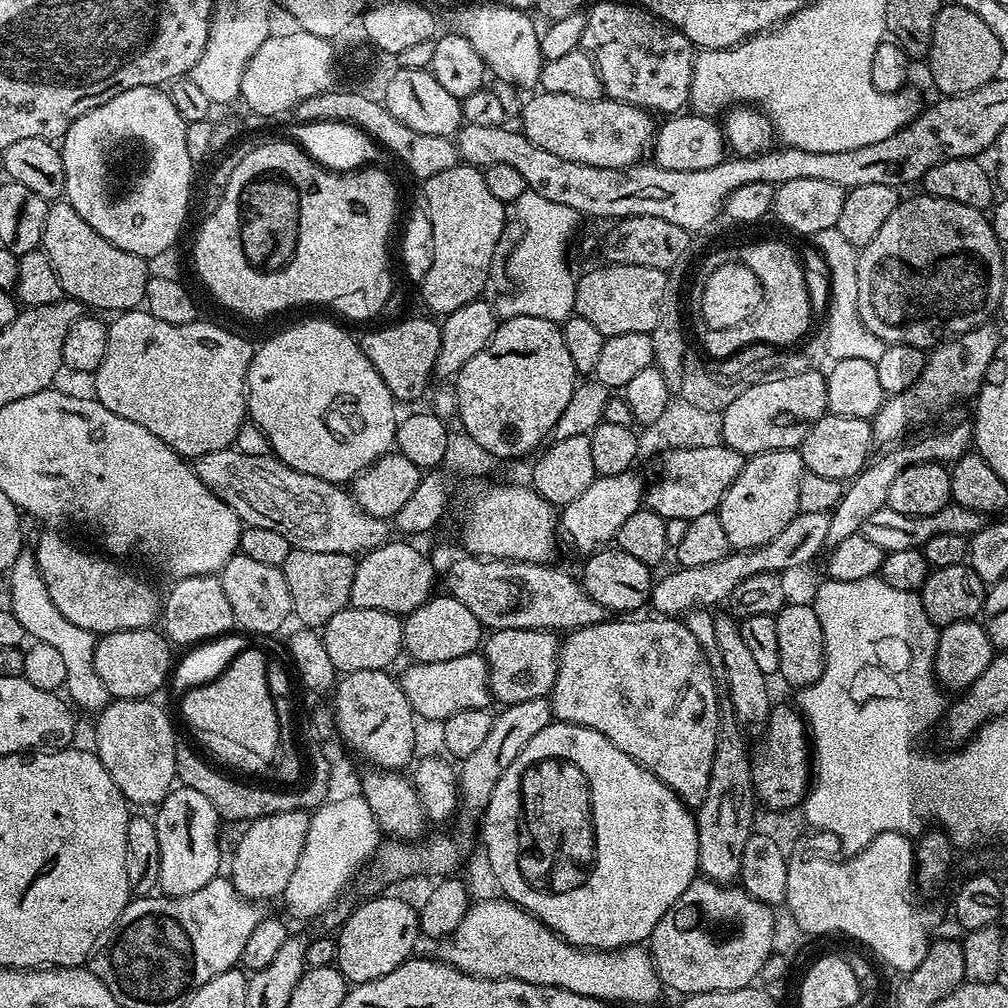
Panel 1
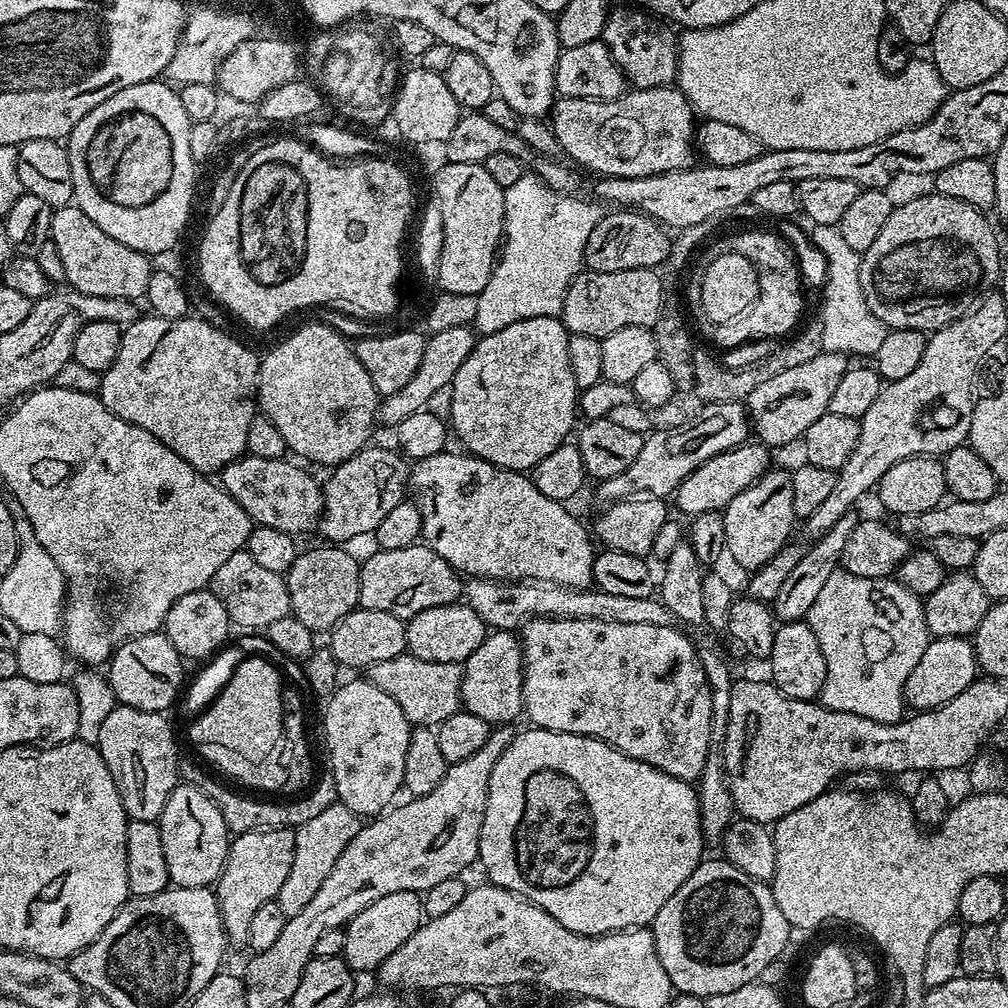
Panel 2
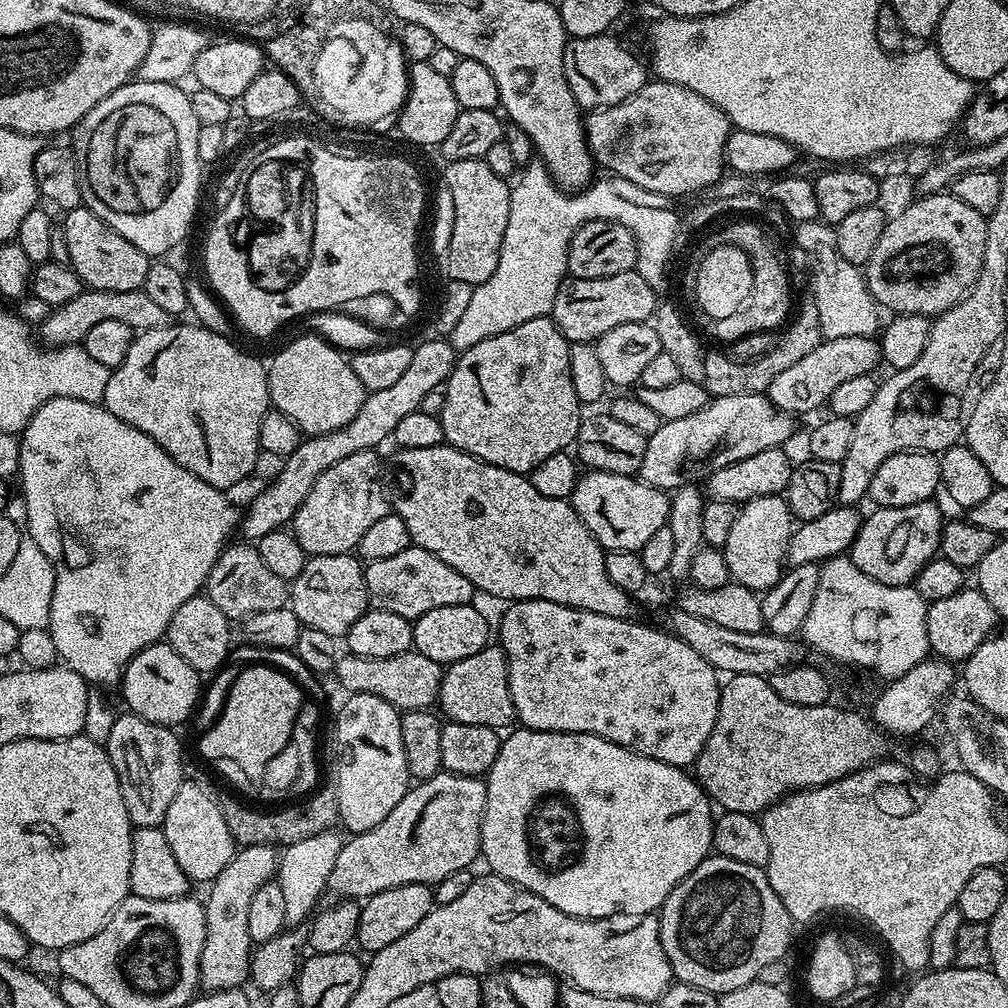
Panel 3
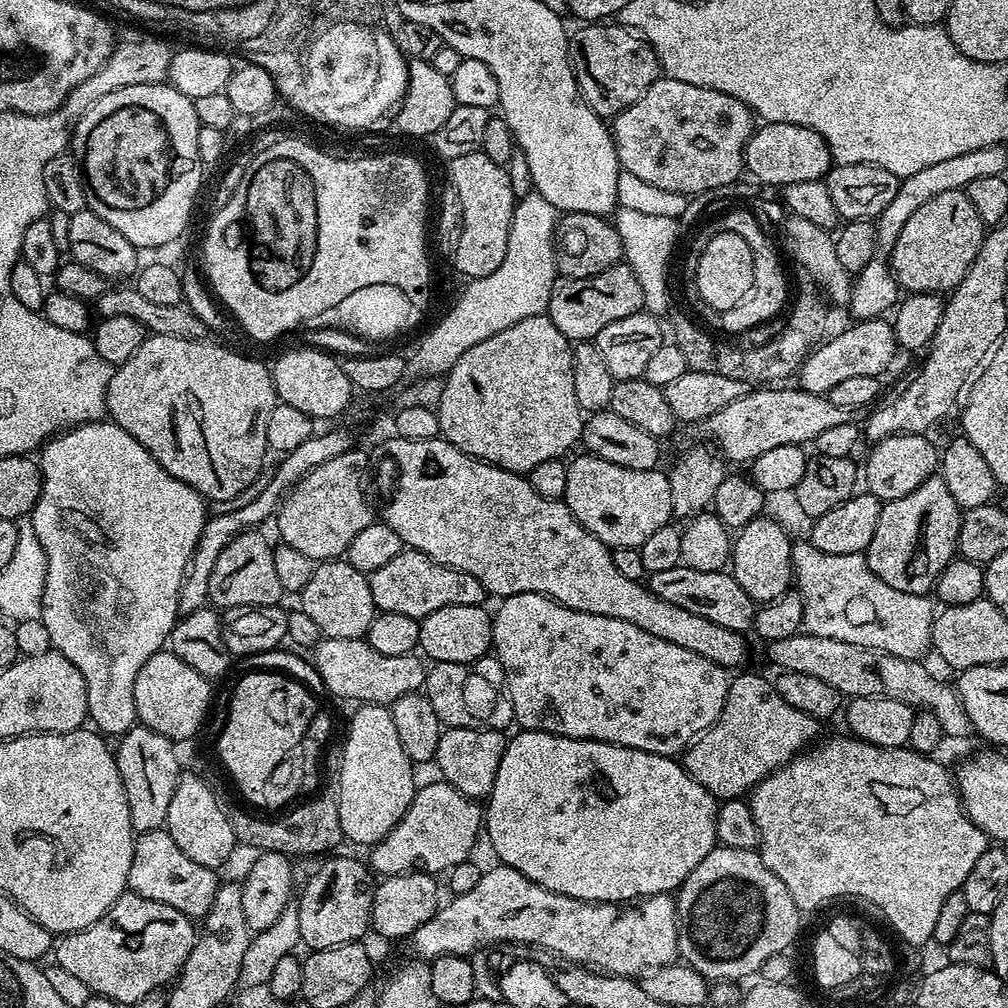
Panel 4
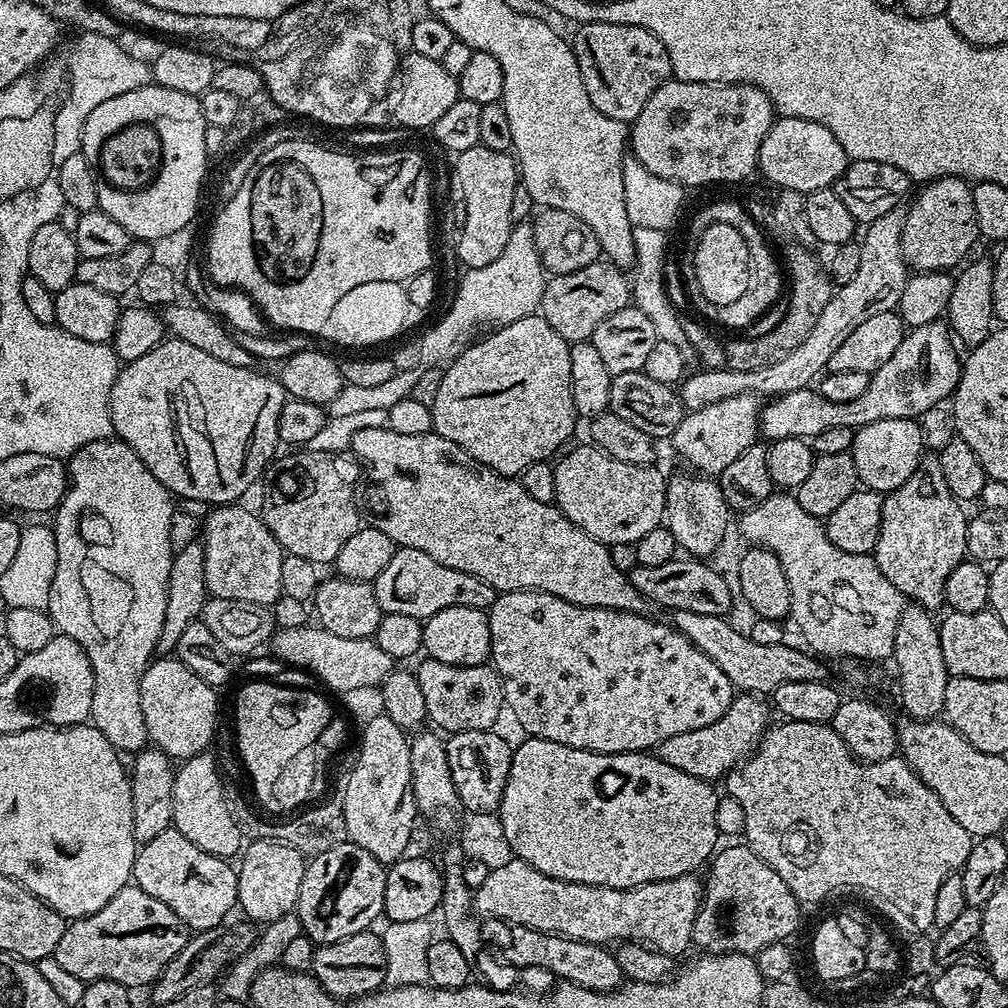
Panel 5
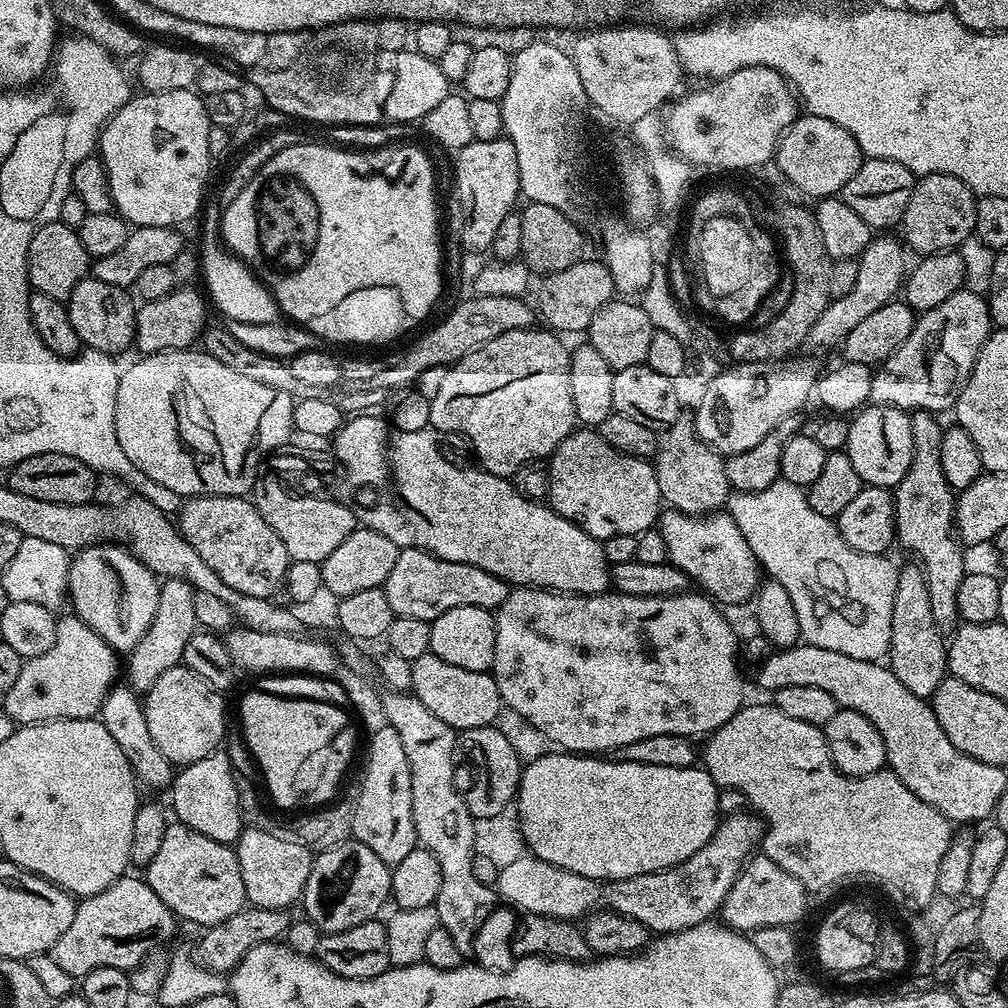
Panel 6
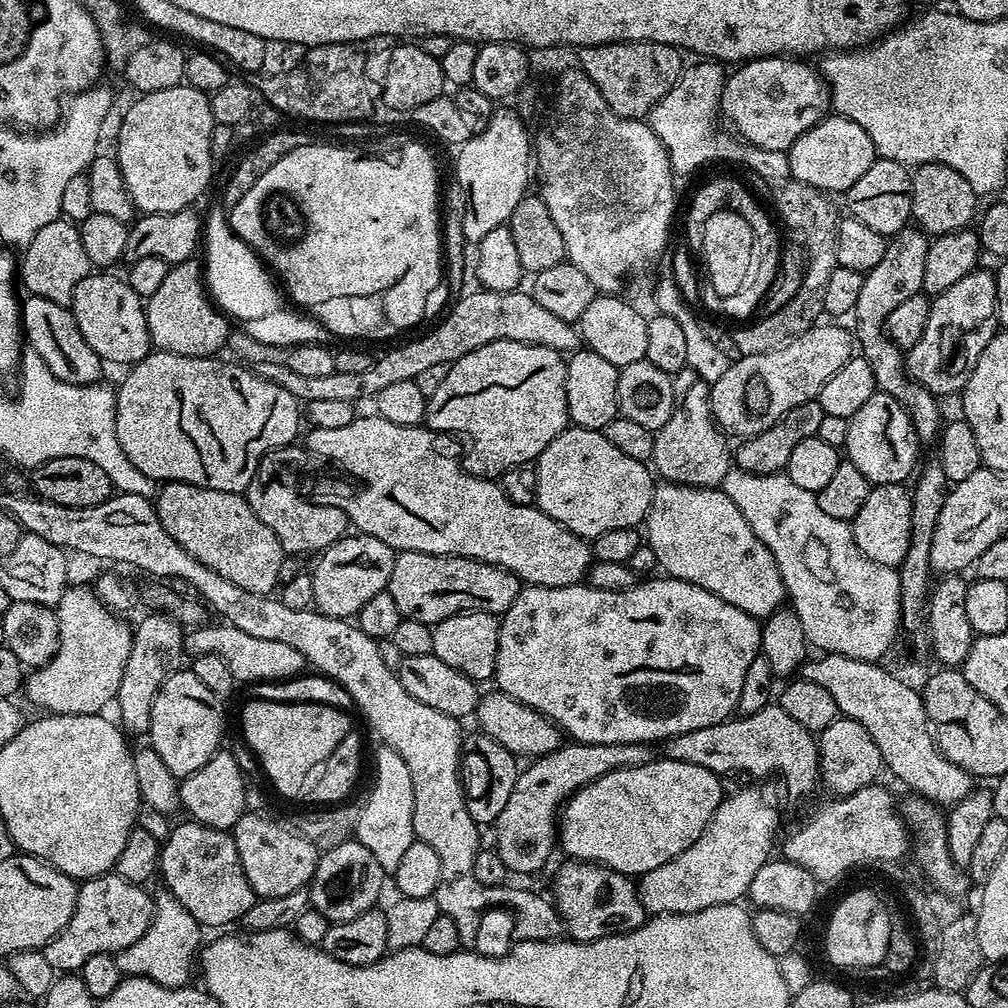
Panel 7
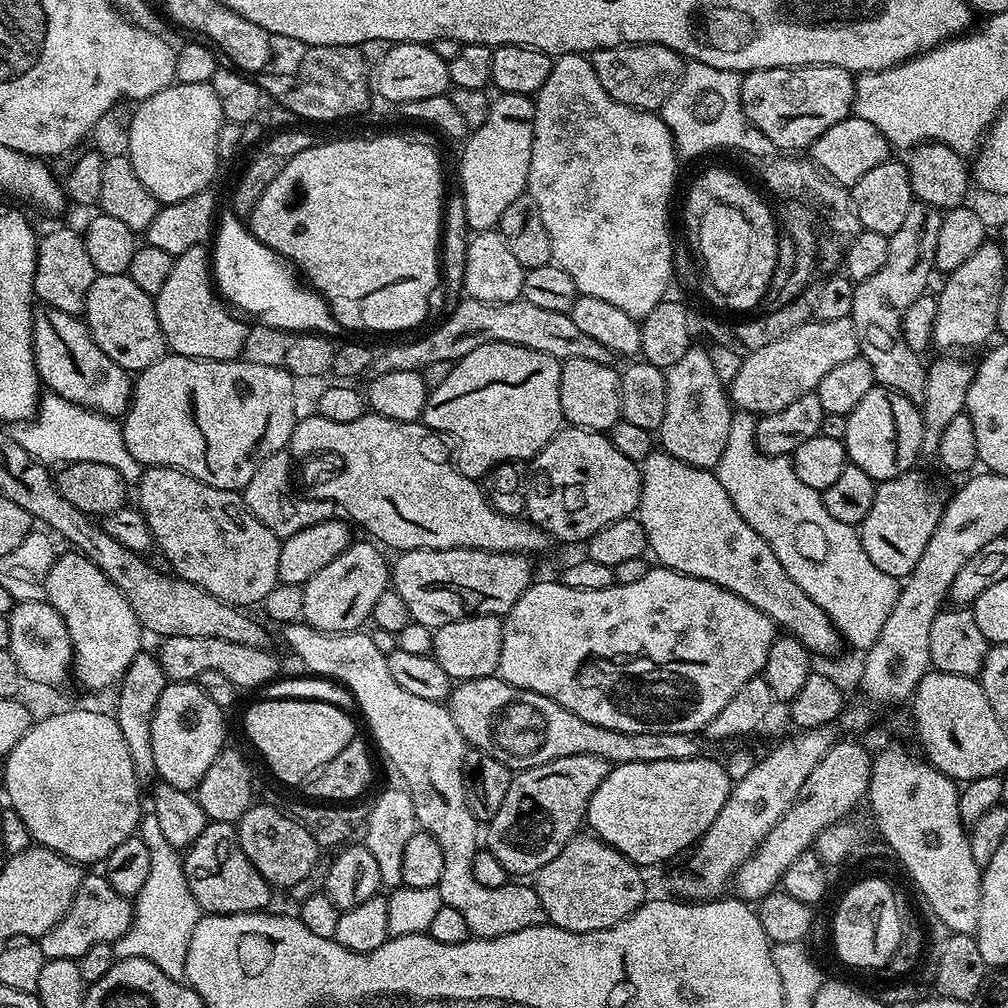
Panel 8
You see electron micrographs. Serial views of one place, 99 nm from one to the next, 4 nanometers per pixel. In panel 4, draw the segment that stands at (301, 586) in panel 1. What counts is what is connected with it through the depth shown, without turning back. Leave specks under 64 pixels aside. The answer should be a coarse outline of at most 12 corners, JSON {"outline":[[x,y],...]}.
{"outline":[[319,561],[298,608],[321,637],[367,637],[378,611],[365,573]]}

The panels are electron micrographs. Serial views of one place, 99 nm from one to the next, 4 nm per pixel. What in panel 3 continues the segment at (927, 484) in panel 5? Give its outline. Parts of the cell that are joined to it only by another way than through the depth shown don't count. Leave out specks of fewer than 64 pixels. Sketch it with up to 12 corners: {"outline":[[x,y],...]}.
{"outline":[[932,500],[877,507],[850,549],[862,574],[908,586],[937,559]]}

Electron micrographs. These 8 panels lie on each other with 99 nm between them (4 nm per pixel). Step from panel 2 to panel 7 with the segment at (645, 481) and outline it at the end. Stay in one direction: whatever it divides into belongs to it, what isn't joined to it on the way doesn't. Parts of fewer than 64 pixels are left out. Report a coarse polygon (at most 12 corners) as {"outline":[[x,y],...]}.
{"outline":[[995,275],[932,300],[906,371],[937,398],[963,393],[997,331]]}

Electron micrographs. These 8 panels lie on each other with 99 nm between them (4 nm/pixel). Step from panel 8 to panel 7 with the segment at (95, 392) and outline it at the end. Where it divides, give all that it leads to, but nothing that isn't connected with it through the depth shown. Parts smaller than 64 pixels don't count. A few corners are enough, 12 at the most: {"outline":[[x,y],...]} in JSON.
{"outline":[[28,296],[27,345],[56,378],[101,379],[100,356],[69,305]]}

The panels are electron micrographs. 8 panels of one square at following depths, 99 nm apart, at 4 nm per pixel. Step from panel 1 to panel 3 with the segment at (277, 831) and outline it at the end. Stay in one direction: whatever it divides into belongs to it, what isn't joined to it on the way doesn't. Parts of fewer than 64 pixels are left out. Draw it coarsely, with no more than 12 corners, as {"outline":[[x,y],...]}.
{"outline":[[245,844],[210,882],[200,988],[240,988],[254,890],[278,852]]}

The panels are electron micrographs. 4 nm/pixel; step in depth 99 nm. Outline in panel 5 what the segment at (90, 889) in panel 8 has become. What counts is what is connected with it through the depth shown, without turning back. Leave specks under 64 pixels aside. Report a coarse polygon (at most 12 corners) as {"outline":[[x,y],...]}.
{"outline":[[128,883],[67,925],[74,978],[151,986],[190,930]]}

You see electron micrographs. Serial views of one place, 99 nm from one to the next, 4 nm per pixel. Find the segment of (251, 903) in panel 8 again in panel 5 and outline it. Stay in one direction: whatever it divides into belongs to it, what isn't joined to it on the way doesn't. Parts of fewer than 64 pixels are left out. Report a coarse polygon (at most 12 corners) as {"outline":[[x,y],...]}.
{"outline":[[170,827],[132,880],[193,933],[237,907],[237,869]]}

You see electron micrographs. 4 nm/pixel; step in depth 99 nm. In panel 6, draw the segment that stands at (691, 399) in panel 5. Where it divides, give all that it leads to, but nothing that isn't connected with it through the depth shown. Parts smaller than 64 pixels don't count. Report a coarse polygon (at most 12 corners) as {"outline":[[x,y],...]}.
{"outline":[[873,235],[850,294],[835,297],[809,349],[843,345],[874,310],[897,299],[906,248]]}

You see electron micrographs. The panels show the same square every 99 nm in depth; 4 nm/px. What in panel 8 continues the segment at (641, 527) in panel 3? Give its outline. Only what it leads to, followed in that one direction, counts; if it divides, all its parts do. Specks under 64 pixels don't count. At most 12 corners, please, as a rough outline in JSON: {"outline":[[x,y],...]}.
{"outline":[[561,427],[532,457],[526,516],[587,542],[639,509],[641,465]]}

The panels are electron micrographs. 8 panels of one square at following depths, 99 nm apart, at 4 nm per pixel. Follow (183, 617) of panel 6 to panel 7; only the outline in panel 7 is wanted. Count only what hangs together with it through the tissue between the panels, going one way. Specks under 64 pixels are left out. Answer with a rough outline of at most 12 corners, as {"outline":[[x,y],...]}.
{"outline":[[153,611],[135,625],[114,709],[143,737],[154,698],[186,660],[185,629]]}

